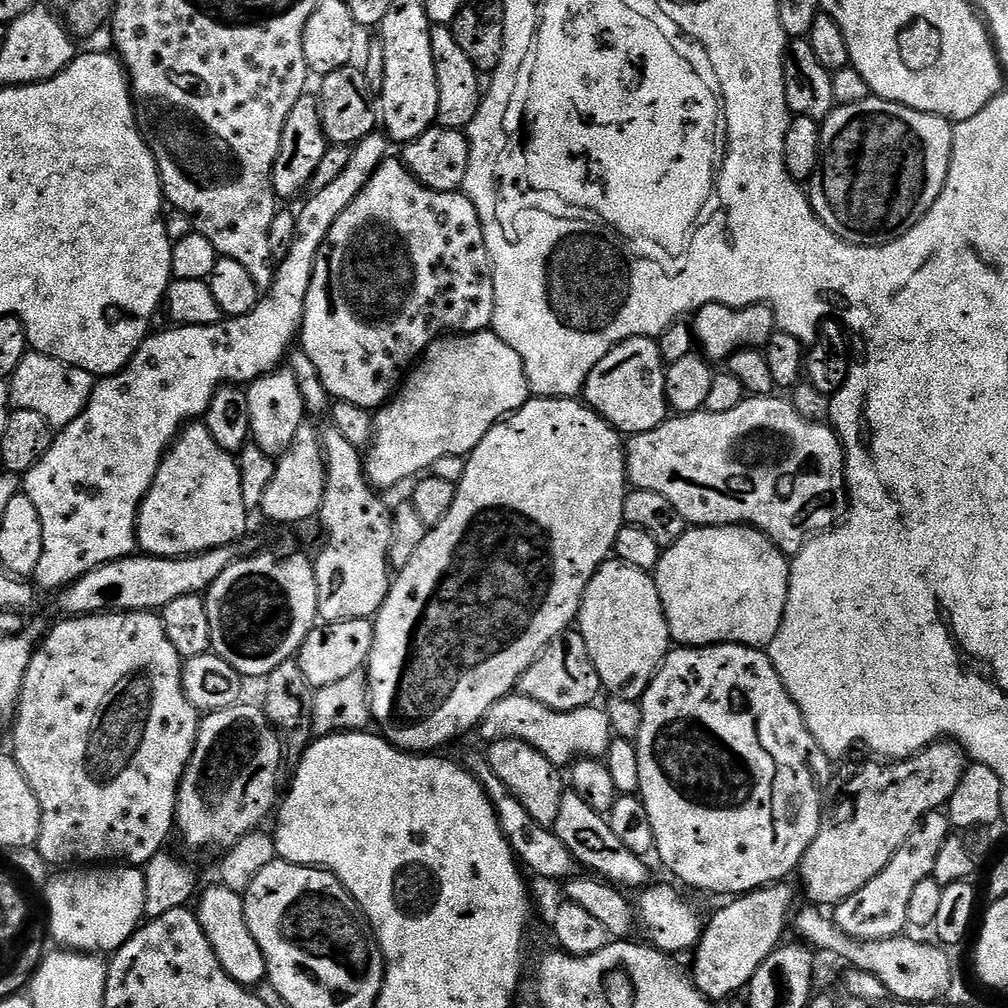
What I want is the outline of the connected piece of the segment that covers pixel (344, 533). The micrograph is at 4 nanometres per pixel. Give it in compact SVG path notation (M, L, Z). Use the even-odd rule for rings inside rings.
M325 428L326 430L320 432L320 444L324 448L326 486L318 517L318 524L324 527L324 549L314 556L318 582L318 617L326 624L343 620L367 620L375 617L388 596L388 551L392 541L392 512L376 497L379 496L377 489L368 483L368 477L364 475L364 456L361 449L354 447L348 439L342 438L337 428Z

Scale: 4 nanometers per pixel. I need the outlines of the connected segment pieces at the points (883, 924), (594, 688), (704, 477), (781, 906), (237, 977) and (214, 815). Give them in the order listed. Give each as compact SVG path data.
M940 810L927 812L910 838L902 842L894 858L890 858L890 862L886 862L886 866L874 878L870 878L862 890L858 890L858 894L850 894L850 898L835 905L834 919L842 934L855 940L885 940L901 935L909 927L906 905L910 902L914 886L918 886L922 878L931 876L938 850L942 850L942 842L946 842L949 834L947 815Z
M569 630L555 636L522 674L518 692L526 698L534 698L534 702L542 702L542 706L550 706L550 710L555 712L569 712L595 705L602 685L580 631Z
M779 395L748 396L734 410L726 410L726 414L699 411L691 414L680 414L669 418L654 430L631 437L626 444L626 463L628 466L628 483L633 489L650 490L654 494L662 494L662 498L670 501L670 506L682 514L685 525L715 526L718 524L742 524L751 526L764 533L781 552L795 554L817 532L832 528L843 517L848 507L848 485L844 483L844 445L841 444L835 428L819 420L807 420L794 410L787 399L779 400Z
M781 882L729 899L725 903L728 905L718 909L712 921L703 925L700 942L694 949L696 961L690 967L690 975L698 991L709 1000L719 1002L735 992L743 993L758 966L762 966L764 959L780 947L785 939L784 927L787 924L789 927L790 913L797 903L790 885Z
M223 886L208 888L199 897L200 905L195 905L194 911L214 954L218 954L218 962L222 962L222 970L234 978L234 982L245 986L256 986L267 977L266 958L254 942L254 934L250 934L246 914L244 913L244 898L241 893Z
M244 703L219 708L201 719L196 745L176 795L174 828L188 848L230 849L243 836L257 831L277 807L280 759L286 756L286 748L279 732L266 726L263 707Z

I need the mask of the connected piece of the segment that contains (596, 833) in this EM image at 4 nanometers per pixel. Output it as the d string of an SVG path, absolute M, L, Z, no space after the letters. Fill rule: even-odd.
M568 790L561 797L554 831L558 838L562 838L562 842L566 842L566 850L574 854L576 863L581 869L624 890L629 890L628 888L640 890L649 883L645 861L630 850L626 850L626 846L622 846L622 841L614 835L614 830L610 830L607 819L590 806L586 806L586 802L582 802L582 798L578 798L576 792Z

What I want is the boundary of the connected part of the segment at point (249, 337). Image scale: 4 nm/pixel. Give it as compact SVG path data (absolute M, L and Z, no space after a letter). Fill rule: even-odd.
M383 131L373 132L352 148L350 162L346 162L346 168L338 178L334 178L334 182L330 182L330 186L307 197L309 200L296 212L296 233L294 242L290 242L290 254L275 265L272 287L267 289L266 295L254 310L250 310L250 314L221 318L210 326L168 326L165 332L153 331L138 346L122 371L103 377L93 387L82 414L55 433L50 450L46 450L44 457L22 476L23 495L34 502L38 518L42 518L42 558L38 558L34 573L37 585L40 583L44 588L63 590L90 570L137 551L136 515L168 445L180 435L181 428L203 417L220 388L253 384L285 363L293 347L292 340L294 344L298 329L304 322L304 303L320 248L346 206L358 198L380 163L389 159L388 148L390 141Z

